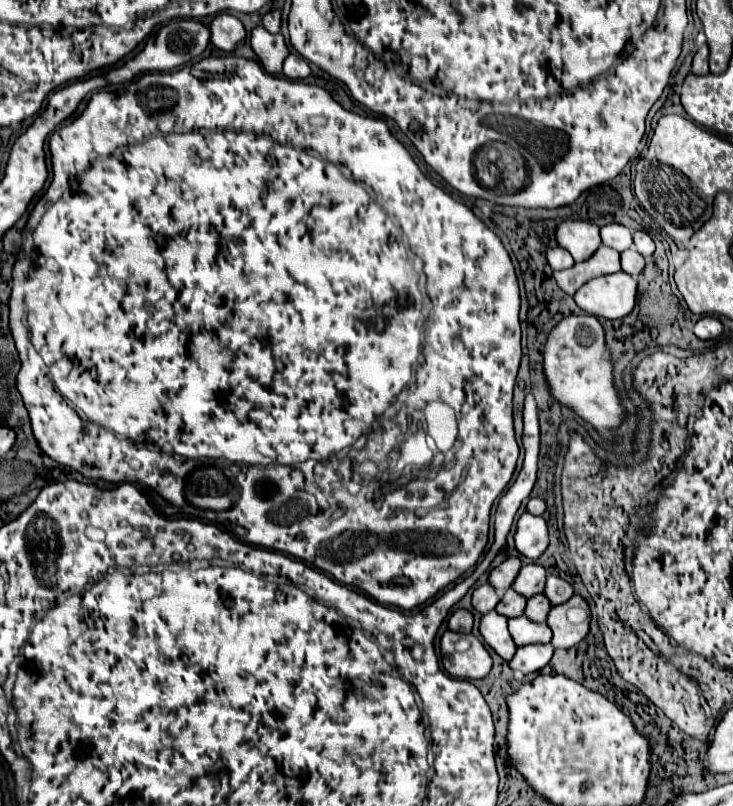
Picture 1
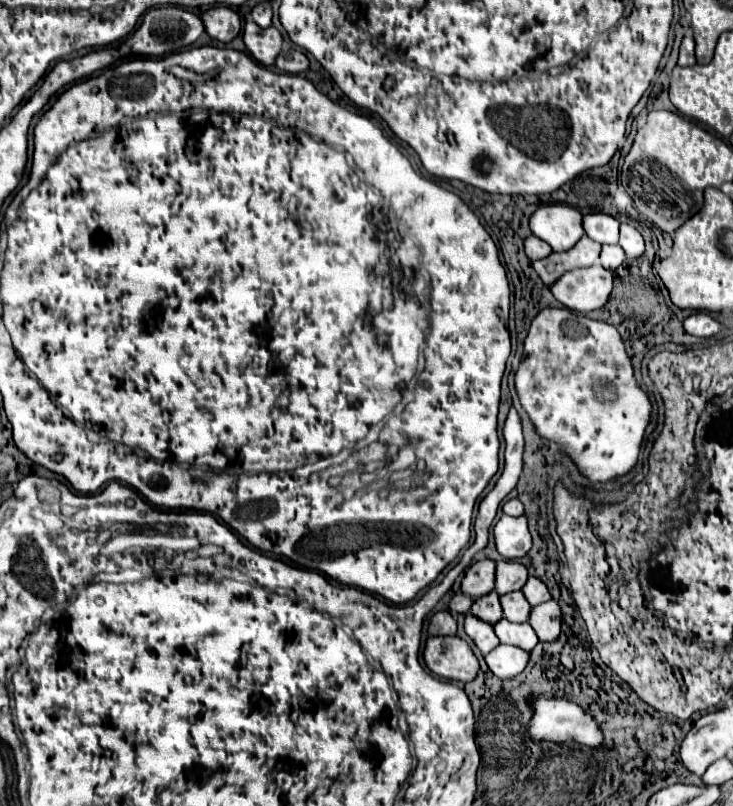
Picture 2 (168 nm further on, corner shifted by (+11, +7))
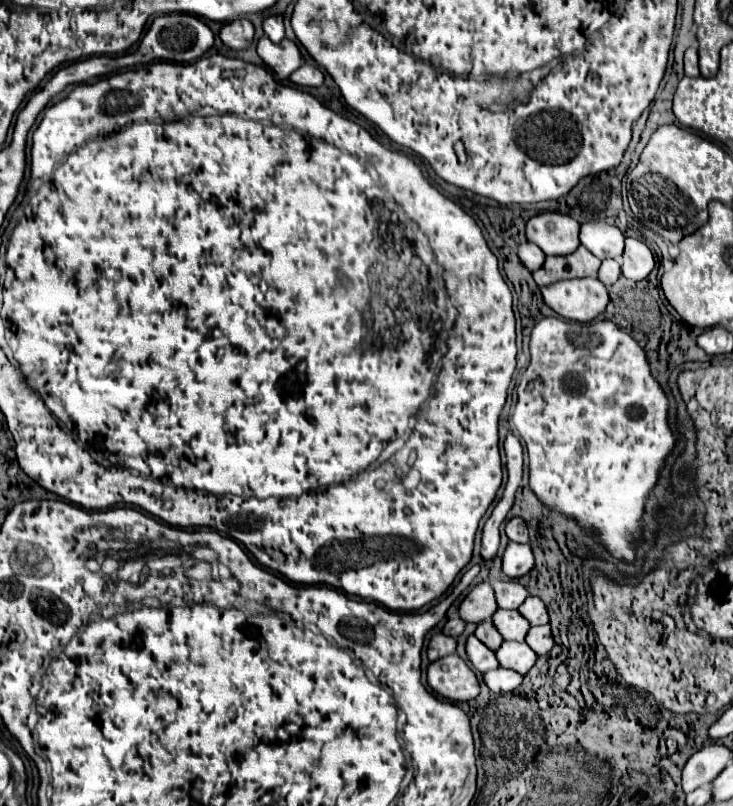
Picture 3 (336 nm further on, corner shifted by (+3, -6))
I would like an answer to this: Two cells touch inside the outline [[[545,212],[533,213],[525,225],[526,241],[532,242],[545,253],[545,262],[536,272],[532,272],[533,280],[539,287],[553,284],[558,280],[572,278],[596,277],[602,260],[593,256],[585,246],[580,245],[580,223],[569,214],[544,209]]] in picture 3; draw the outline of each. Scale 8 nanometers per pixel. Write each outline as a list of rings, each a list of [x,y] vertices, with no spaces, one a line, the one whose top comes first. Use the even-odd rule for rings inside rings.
[[[544,211],[533,213],[526,222],[526,241],[541,248],[545,255],[565,256],[575,252],[580,245],[579,221],[559,211]]]
[[[579,245],[572,254],[546,255],[545,262],[536,272],[532,272],[532,277],[539,287],[545,287],[558,280],[596,277],[601,262],[602,260],[593,256],[585,246]]]

